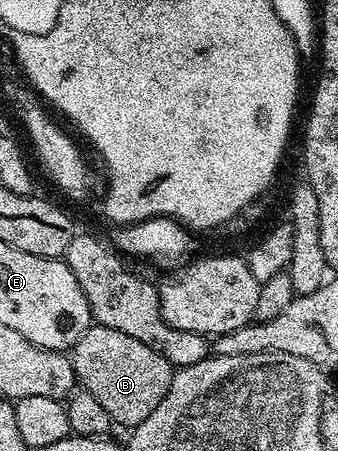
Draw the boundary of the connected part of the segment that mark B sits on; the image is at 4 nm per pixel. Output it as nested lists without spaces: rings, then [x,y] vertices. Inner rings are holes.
[[[90,324],[71,347],[71,359],[80,389],[95,396],[118,427],[132,428],[147,420],[147,416],[159,408],[159,400],[167,396],[167,388],[171,388],[175,373],[174,366],[159,356],[155,348],[147,348],[143,340],[135,340],[123,332],[115,332],[115,328],[96,324]]]

